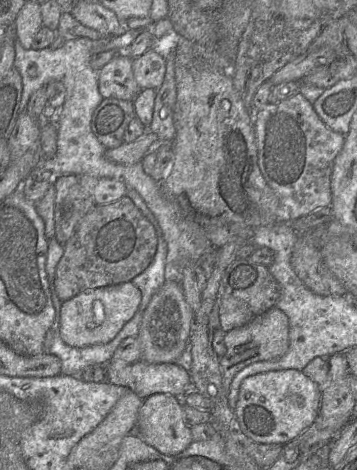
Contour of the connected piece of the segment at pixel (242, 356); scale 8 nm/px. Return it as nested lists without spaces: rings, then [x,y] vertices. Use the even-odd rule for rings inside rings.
[[[276,306],[255,317],[249,323],[225,333],[225,354],[220,357],[223,393],[228,398],[228,390],[236,374],[246,366],[259,362],[275,360],[283,356],[289,347],[289,320]]]

